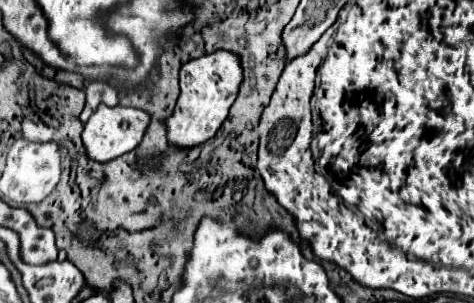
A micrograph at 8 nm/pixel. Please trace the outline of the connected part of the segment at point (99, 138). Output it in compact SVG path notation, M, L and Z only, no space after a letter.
M100 104L98 110L90 116L90 120L82 132L82 142L84 142L88 158L94 162L110 162L110 160L134 150L142 142L148 122L150 122L150 116L144 110L124 108L124 106L110 108L110 106Z

